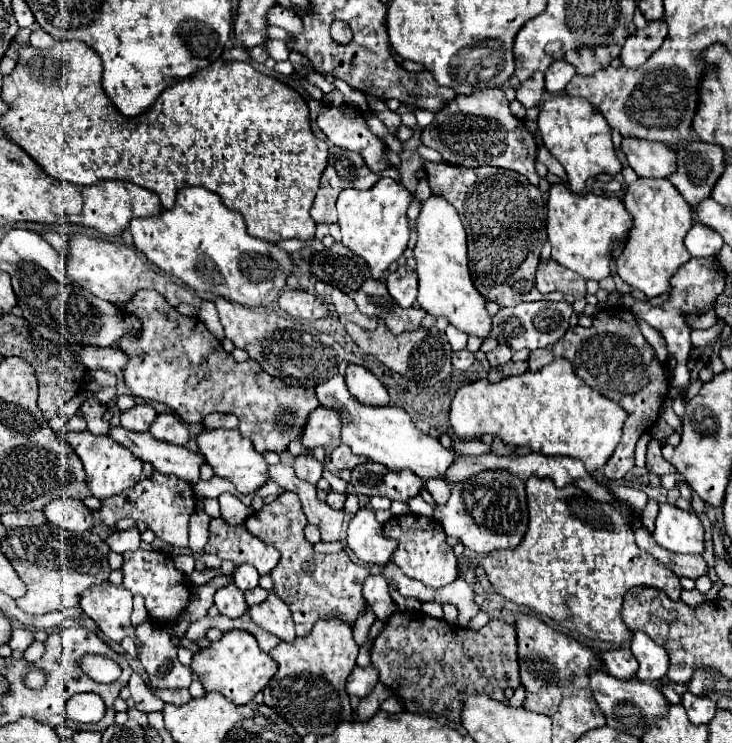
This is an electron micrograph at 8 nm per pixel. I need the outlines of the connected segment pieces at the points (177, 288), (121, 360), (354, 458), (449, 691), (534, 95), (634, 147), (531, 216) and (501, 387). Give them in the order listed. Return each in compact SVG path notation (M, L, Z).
M74 235L68 237L70 239L70 255L68 255L68 271L70 277L84 287L86 291L94 293L100 299L112 301L112 303L128 303L136 291L140 289L156 289L172 307L178 307L180 303L192 303L198 307L198 297L184 285L176 283L174 279L170 279L164 273L156 273L154 269L150 269L138 255L134 249L126 247L126 245L118 245L118 243L110 243L110 241L102 241L102 239L92 239L86 235Z
M82 347L82 349L76 349L76 359L90 371L102 369L112 375L124 371L124 367L128 363L128 357L120 349L86 349L86 347Z
M338 445L334 451L332 451L332 463L336 469L354 469L356 465L360 465L362 461L368 461L368 457L364 455L354 455L348 445Z
M398 611L374 641L372 665L380 671L380 683L402 699L408 713L432 711L452 723L460 723L464 705L460 693L484 693L504 701L504 691L520 685L516 631L500 619L492 619L484 629L472 631L458 625L452 627L444 619L432 619L422 611Z
M534 73L534 77L530 77L528 81L524 81L518 89L516 89L516 99L526 107L536 107L542 101L544 95L544 73Z
M622 139L628 165L646 179L666 179L676 171L676 151L660 143Z
M446 163L424 165L434 195L442 195L460 215L468 233L468 261L476 289L486 301L512 307L526 301L558 301L562 293L536 291L536 267L546 241L546 211L542 193L530 181L508 169L464 169Z
M556 357L550 365L536 373L506 377L498 383L486 379L460 387L452 399L450 425L460 439L476 439L482 435L500 435L508 445L528 445L540 455L566 455L580 459L592 473L606 465L620 437L626 411L588 389L574 373L566 357Z

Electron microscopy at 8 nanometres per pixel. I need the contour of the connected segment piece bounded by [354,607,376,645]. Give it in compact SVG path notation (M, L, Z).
M370 607L366 609L366 613L362 613L362 617L358 617L358 621L356 621L356 625L354 625L354 639L356 639L358 645L362 645L362 643L366 641L368 629L370 629L370 625L372 625L374 621L376 621L376 615L372 613Z

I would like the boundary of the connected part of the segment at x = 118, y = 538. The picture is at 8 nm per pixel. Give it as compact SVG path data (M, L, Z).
M128 529L128 531L114 531L106 543L114 553L126 553L126 551L136 551L140 547L140 531Z

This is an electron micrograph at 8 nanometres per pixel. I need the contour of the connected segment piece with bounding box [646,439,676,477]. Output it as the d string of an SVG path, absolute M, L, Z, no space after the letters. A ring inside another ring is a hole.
M652 439L648 445L648 455L646 455L648 471L654 475L660 475L660 477L668 475L668 473L676 473L676 467L662 457L662 447L664 447L664 443Z

